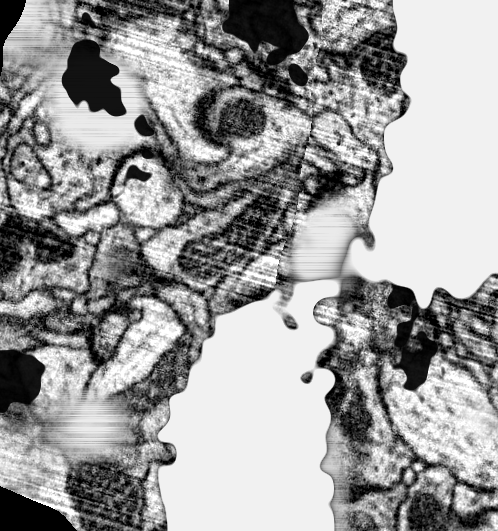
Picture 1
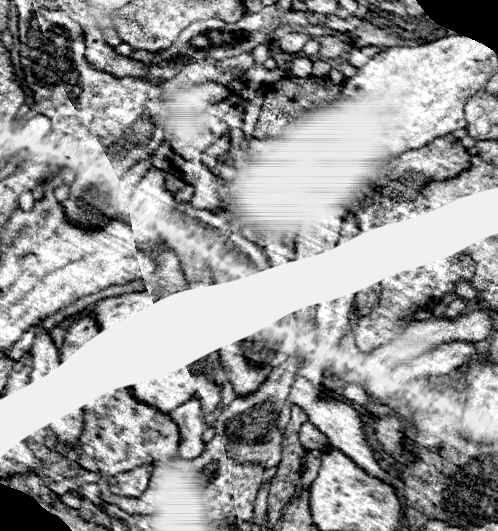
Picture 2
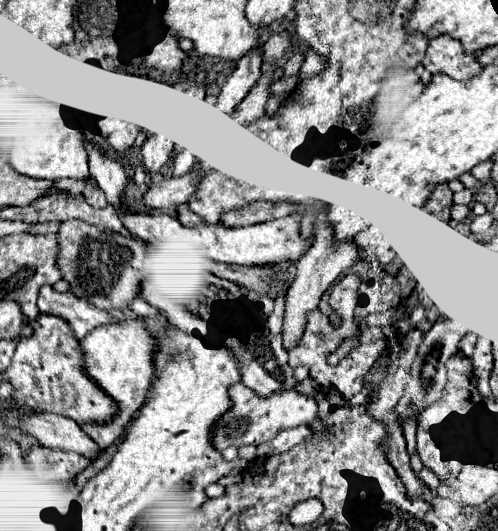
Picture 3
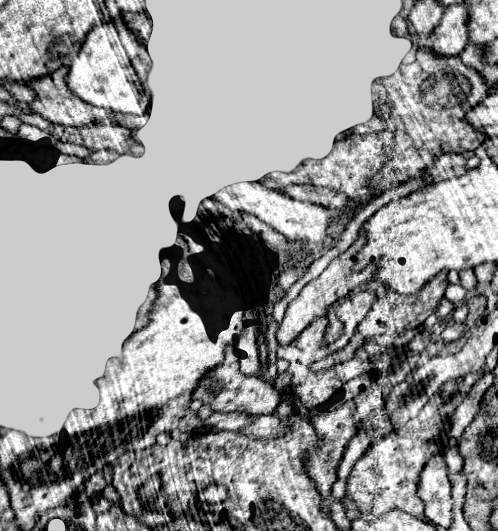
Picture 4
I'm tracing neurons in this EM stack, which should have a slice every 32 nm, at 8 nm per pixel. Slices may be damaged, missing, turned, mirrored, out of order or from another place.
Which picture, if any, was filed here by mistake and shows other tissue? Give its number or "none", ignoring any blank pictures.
none

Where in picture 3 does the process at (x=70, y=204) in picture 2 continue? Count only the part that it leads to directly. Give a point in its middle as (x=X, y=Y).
(x=248, y=420)

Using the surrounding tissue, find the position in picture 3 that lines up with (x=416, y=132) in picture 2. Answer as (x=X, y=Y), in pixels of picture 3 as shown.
(x=420, y=116)

